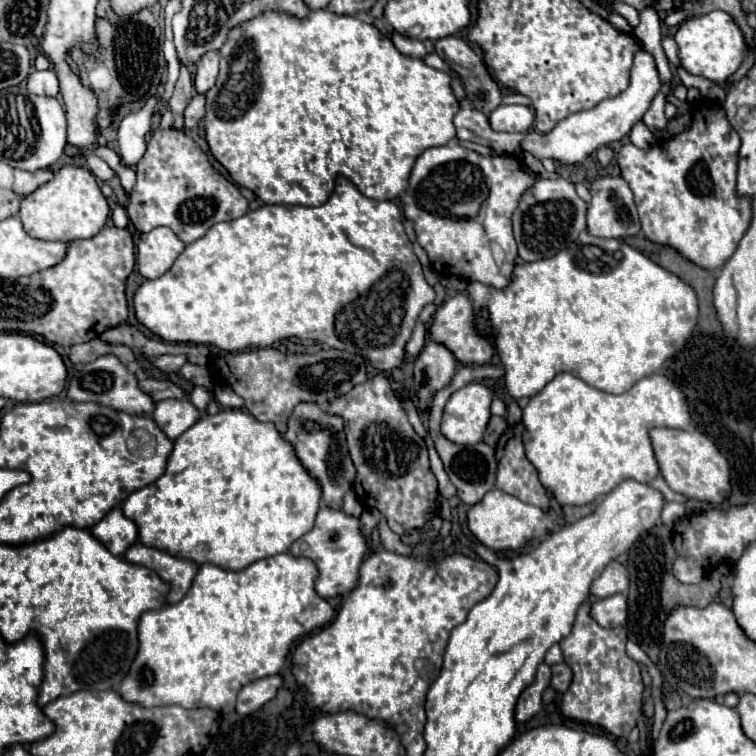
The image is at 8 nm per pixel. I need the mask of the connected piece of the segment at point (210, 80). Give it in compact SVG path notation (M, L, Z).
M208 51L196 63L196 67L194 67L194 87L196 87L196 93L208 93L208 89L216 83L218 63L220 63L218 51Z

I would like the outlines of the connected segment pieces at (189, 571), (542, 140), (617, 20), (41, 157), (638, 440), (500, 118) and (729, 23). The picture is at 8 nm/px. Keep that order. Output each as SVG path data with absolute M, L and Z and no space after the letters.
M134 543L124 553L124 561L156 571L156 575L170 585L170 591L166 595L166 601L170 605L178 603L184 597L184 593L192 585L192 577L196 575L196 569L198 569L192 561L172 557L172 555L168 555L164 551L146 547L142 543Z
M640 49L634 53L634 65L632 65L632 77L630 77L630 87L620 93L614 99L604 99L596 107L588 111L578 111L562 119L552 131L548 133L536 133L528 131L524 139L520 141L520 149L534 155L538 161L542 159L552 159L562 165L578 165L588 159L592 151L596 151L600 145L608 145L612 141L620 141L628 131L642 119L646 109L650 107L654 95L660 91L660 77L656 71L654 57Z
M611 12L608 16L608 21L619 31L630 34L633 31L633 28L630 27L628 21L624 19L621 15Z
M26 95L34 103L34 115L40 125L40 135L32 147L32 155L22 159L24 171L48 169L58 161L66 147L66 113L64 107L54 97Z
M572 373L556 375L522 409L522 441L544 489L560 505L590 505L608 495L620 481L652 481L660 471L648 429L686 429L690 423L684 393L664 375L640 379L622 395L590 387Z
M500 105L490 113L488 121L494 131L524 133L532 127L534 113L526 105Z
M712 11L708 15L700 15L684 21L678 27L674 39L678 43L680 65L690 75L702 75L714 83L724 83L740 67L746 55L742 31L734 23L734 19L724 11Z

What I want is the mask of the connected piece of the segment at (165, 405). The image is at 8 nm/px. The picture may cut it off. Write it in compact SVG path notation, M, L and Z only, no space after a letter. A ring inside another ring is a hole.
M166 399L156 403L152 419L174 441L200 419L200 411L188 399Z

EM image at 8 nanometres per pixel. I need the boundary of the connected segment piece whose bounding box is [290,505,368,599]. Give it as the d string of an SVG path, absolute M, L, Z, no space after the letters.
M320 507L316 515L316 523L310 533L300 537L292 543L290 553L294 557L306 557L312 559L318 567L318 579L316 579L316 593L324 599L344 595L356 587L358 581L358 567L366 555L366 539L358 529L358 517L350 517L344 511L336 511L330 507Z

